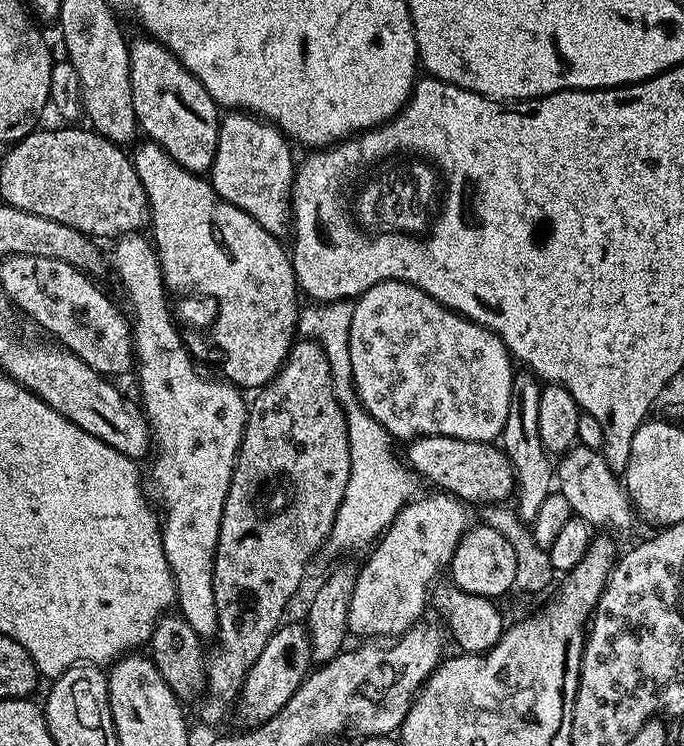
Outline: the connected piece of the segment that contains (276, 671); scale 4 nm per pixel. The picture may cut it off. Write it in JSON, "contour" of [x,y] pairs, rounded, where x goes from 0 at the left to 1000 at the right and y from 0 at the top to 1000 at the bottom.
{"contour":[[[411,835],[402,850],[383,866],[383,877],[377,877],[377,887],[365,893],[360,909],[351,921],[351,934],[342,945],[342,961],[358,977],[371,977],[401,962],[418,941],[428,936],[430,928],[444,913],[458,894],[456,873],[449,840],[443,835]]]}

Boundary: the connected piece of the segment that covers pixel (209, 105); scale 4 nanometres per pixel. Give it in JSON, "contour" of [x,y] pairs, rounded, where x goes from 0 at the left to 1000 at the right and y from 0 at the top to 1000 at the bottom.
{"contour":[[[205,46],[187,60],[190,119],[194,126],[196,153],[206,178],[221,192],[237,196],[249,212],[272,228],[298,233],[308,227],[319,201],[319,180],[325,160],[323,146],[313,131],[278,99],[278,94],[241,59],[215,46]]]}

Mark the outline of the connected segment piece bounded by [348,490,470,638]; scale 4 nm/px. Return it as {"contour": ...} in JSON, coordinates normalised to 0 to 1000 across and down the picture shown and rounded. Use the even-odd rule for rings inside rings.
{"contour":[[[632,657],[627,665],[610,664],[591,677],[591,682],[575,694],[560,718],[537,741],[539,743],[538,752],[529,759],[525,757],[518,780],[518,796],[512,802],[512,818],[509,819],[509,845],[516,854],[577,855],[595,847],[618,827],[614,824],[618,823],[620,814],[627,814],[629,810],[632,776],[648,761],[651,765],[659,757],[664,737],[687,706],[684,681],[686,677],[673,666],[648,657]]]}

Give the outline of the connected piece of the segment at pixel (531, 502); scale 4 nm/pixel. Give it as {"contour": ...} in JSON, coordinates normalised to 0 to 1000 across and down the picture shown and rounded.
{"contour":[[[760,496],[749,505],[749,527],[746,528],[746,555],[740,555],[740,571],[731,578],[728,590],[751,630],[754,642],[754,686],[776,700],[787,689],[792,673],[810,657],[810,622],[804,609],[792,598],[792,586],[787,582],[787,534],[789,532],[791,511],[770,496]]]}

